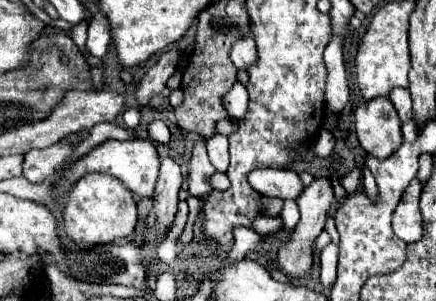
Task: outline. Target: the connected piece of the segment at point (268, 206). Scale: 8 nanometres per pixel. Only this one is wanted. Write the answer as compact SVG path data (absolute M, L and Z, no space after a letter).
M261 198L261 212L265 216L279 216L281 212L281 206L283 206L283 200L279 198Z

